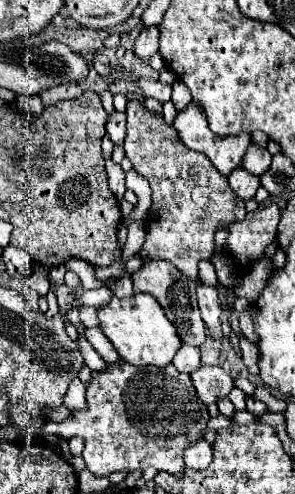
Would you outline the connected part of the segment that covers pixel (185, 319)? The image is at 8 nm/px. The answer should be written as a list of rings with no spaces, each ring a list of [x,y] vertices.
[[[150,260],[150,262],[146,262],[138,272],[132,274],[132,280],[134,280],[134,292],[148,292],[160,302],[160,306],[164,308],[166,318],[178,330],[178,336],[180,336],[182,344],[194,344],[194,346],[202,346],[204,344],[206,326],[204,326],[204,322],[200,318],[200,312],[198,312],[196,282],[194,280],[190,280],[188,276],[178,272],[166,260]]]

